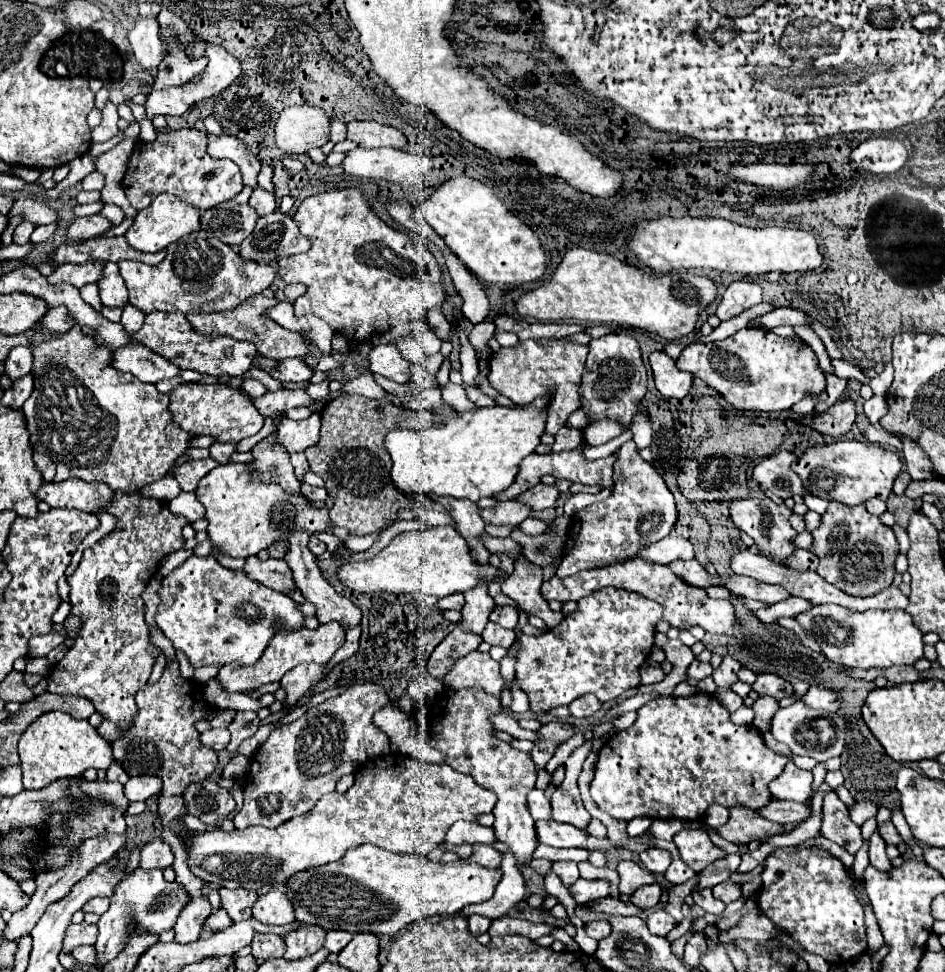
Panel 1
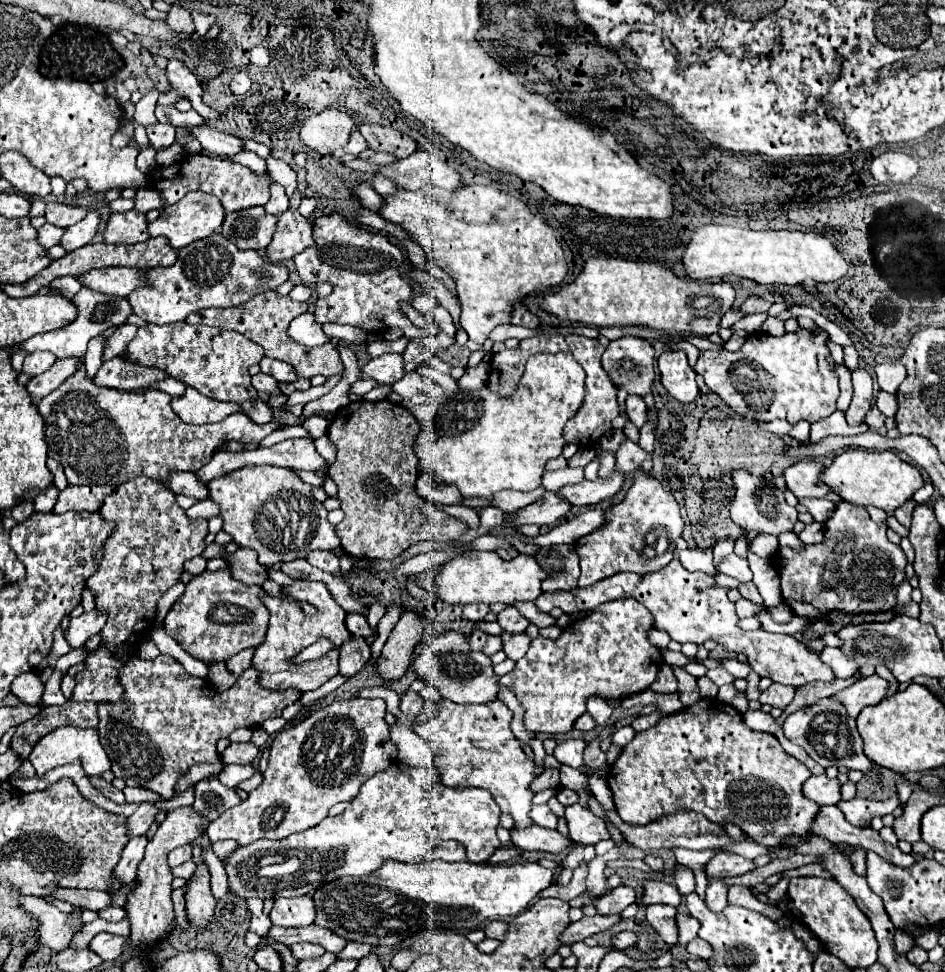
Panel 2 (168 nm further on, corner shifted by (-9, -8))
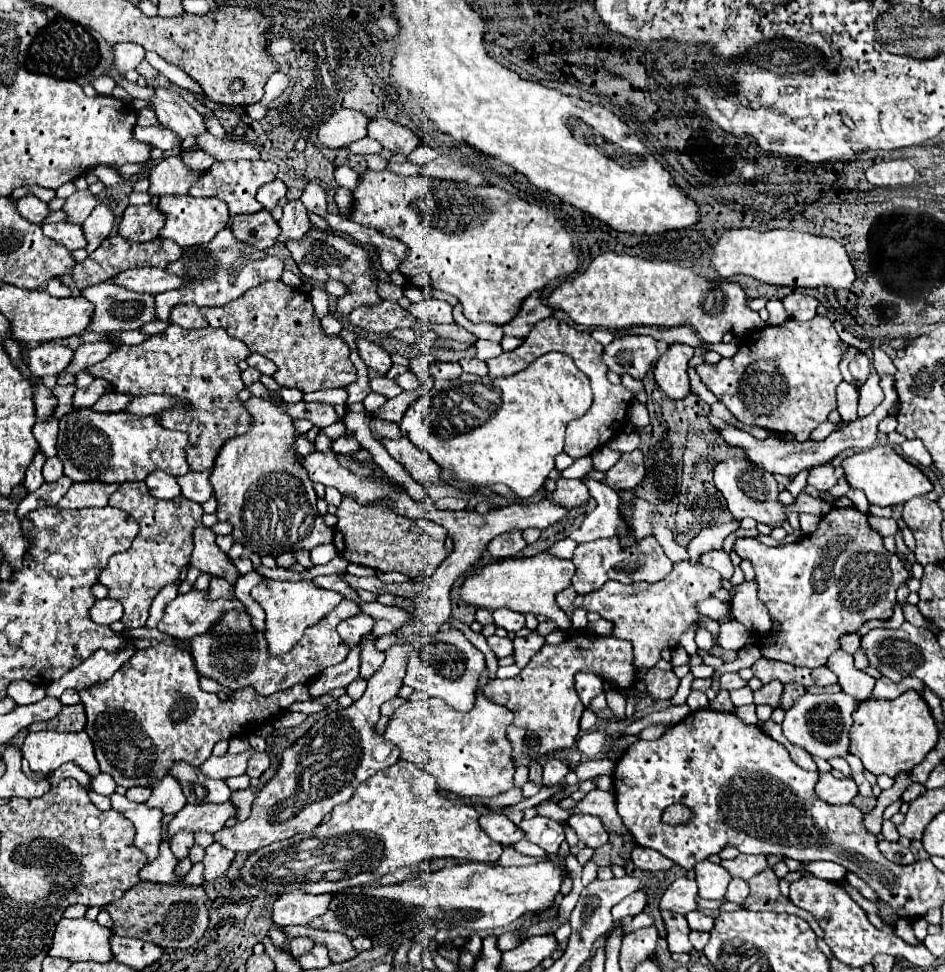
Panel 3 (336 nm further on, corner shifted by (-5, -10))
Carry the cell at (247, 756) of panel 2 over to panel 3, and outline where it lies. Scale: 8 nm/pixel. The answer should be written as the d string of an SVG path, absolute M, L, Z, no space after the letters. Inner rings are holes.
M257 752L251 760L249 760L249 766L247 766L247 774L251 776L251 778L259 778L267 768L269 768L269 764L271 764L271 760L269 760L269 756L265 754L265 752Z

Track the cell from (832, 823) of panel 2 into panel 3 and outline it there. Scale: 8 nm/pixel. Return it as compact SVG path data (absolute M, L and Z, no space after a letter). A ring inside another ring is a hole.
M881 840L879 850L883 850L883 856L889 858L891 862L895 862L895 864L913 864L915 862L915 856L911 854L911 850L903 848L899 842Z

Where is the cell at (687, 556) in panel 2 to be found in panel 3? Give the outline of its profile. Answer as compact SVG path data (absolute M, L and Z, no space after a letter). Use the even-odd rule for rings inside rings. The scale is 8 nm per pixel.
M729 520L723 526L715 526L715 528L705 528L701 530L691 542L689 542L689 556L691 562L697 562L697 558L709 550L719 550L723 544L723 538L727 538L731 532L735 532L741 526L741 520Z

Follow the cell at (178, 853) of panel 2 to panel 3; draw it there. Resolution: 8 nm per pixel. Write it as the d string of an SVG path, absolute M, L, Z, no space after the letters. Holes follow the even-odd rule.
M181 830L179 834L175 834L171 838L171 850L179 860L189 856L191 846L193 846L193 832L189 832L189 830Z

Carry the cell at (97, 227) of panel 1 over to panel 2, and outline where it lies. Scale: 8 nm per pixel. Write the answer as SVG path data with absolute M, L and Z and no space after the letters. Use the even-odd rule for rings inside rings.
M135 210L111 214L103 230L103 242L107 244L137 244L145 242L147 238L147 220Z

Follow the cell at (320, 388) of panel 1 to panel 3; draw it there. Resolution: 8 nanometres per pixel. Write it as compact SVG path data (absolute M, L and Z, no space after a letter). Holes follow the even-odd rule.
M357 338L355 344L357 344L357 352L359 352L359 356L363 358L363 362L365 362L369 368L377 370L381 376L385 376L387 370L391 368L389 352L383 350L379 344L369 342L367 338Z

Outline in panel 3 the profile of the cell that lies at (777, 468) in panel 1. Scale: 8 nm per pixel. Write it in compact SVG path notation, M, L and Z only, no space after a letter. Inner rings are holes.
M823 464L823 466L815 466L815 468L811 468L811 474L809 474L807 484L815 486L815 488L821 490L821 492L833 488L833 486L837 484L835 468L833 468L831 464Z

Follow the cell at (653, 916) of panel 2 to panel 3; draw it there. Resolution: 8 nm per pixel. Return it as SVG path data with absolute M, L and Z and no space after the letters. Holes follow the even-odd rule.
M663 912L663 920L667 926L667 944L669 952L685 952L691 954L693 946L689 942L689 926L685 916L675 914L675 912Z

